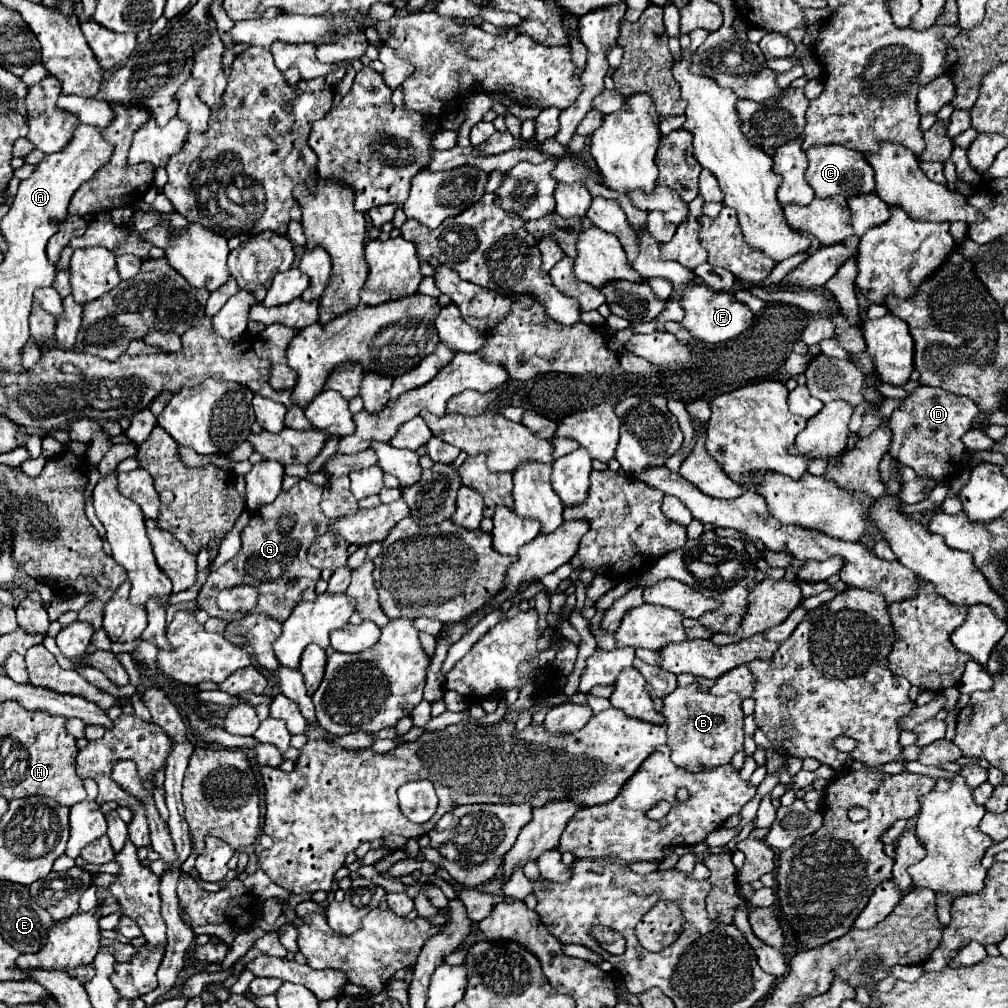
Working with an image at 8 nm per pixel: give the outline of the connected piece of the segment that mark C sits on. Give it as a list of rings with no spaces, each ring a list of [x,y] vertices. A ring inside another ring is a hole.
[[[837,143],[813,145],[811,149],[807,149],[807,159],[809,159],[809,167],[805,173],[807,183],[811,185],[815,195],[821,199],[833,197],[833,195],[841,195],[841,197],[849,199],[853,195],[873,191],[873,167],[855,149],[849,149],[849,147],[843,147]]]

